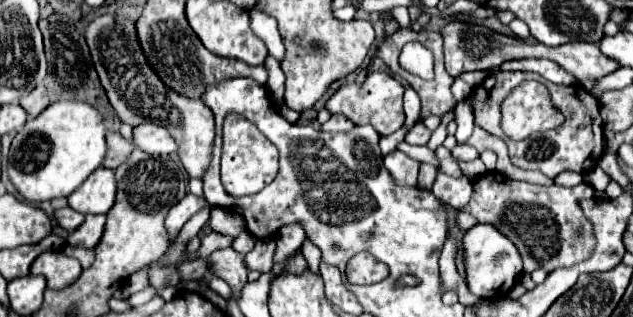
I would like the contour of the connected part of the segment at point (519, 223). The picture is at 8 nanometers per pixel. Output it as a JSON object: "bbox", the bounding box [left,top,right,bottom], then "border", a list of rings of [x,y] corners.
{"bbox":[463,172,593,274],"border":[[[487,172],[479,176],[473,184],[473,196],[463,212],[473,214],[479,222],[493,224],[499,232],[509,236],[519,248],[523,258],[523,270],[531,274],[537,268],[553,272],[559,266],[573,266],[585,260],[593,246],[593,228],[583,216],[581,200],[591,198],[593,188],[589,184],[579,184],[573,188],[565,186],[535,186],[529,182],[511,180],[499,172]]]}

